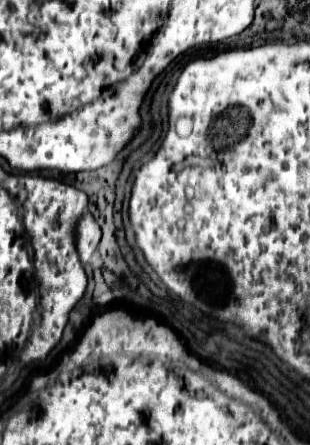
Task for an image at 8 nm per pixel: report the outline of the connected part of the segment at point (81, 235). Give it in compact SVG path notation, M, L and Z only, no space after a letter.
M86 211L80 217L80 223L76 223L76 251L80 255L80 261L86 265L86 261L90 259L90 255L96 251L98 243L100 243L102 231L98 227L98 223L94 221L92 213Z

